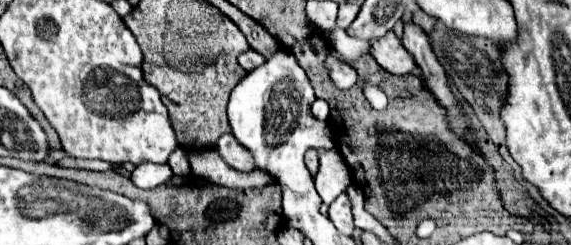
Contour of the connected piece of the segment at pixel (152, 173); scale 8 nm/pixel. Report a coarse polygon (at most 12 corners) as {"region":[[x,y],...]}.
{"region":[[142,163],[132,171],[140,189],[154,189],[172,177],[170,165]]}

